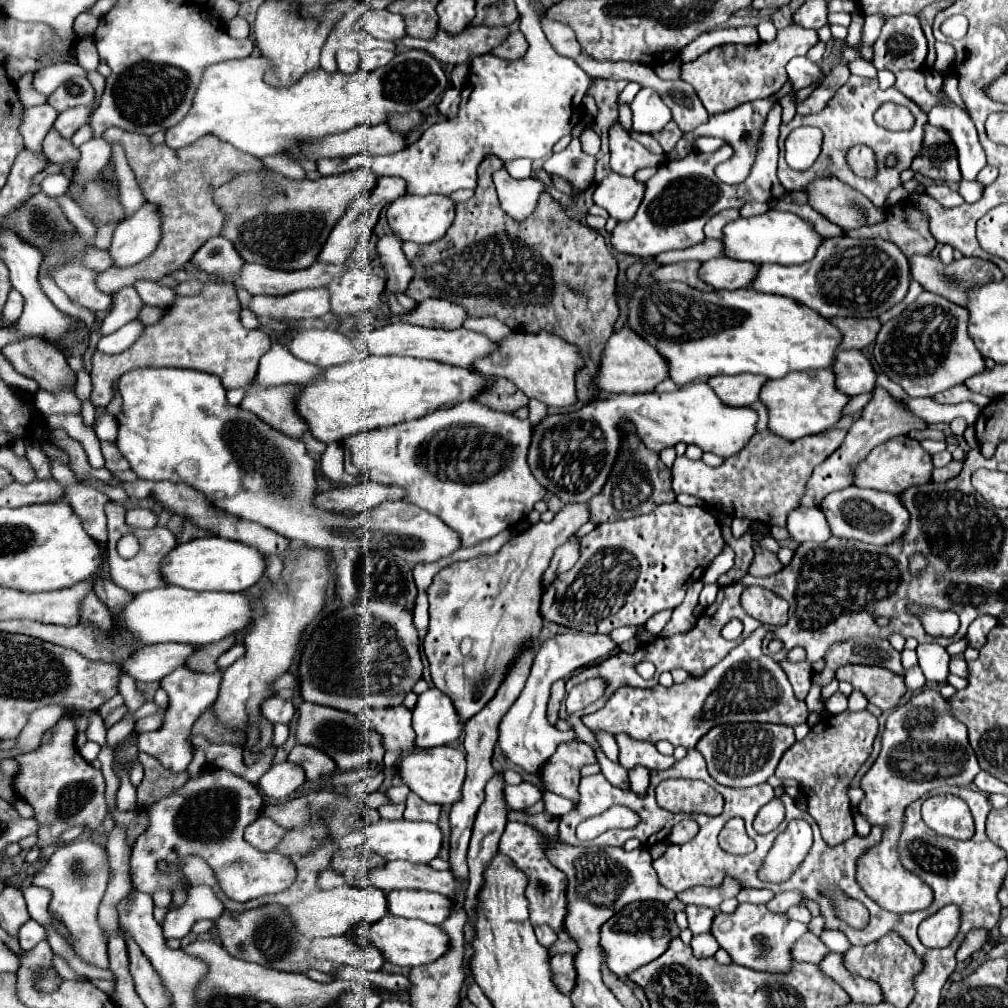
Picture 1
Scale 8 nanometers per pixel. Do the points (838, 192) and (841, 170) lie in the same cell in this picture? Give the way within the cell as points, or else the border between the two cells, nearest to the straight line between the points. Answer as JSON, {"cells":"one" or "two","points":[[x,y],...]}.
{"cells":"two","points":[[806,192],[806,189],[816,179],[836,178],[854,189],[854,191],[859,191],[862,195],[868,197],[874,205],[882,206]]}

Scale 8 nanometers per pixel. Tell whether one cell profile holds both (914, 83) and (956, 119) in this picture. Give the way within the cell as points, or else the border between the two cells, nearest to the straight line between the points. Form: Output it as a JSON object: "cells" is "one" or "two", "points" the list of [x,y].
{"cells":"two","points":[[927,112],[931,111],[932,107],[935,107],[936,105],[938,105],[938,103],[941,103],[943,100]]}

